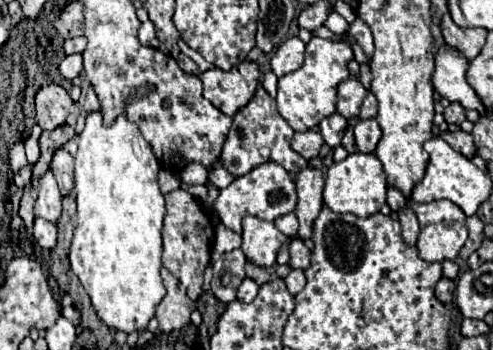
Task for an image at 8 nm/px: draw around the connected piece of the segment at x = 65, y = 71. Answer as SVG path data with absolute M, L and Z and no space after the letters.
M68 55L62 63L60 63L60 75L64 79L74 79L80 75L82 71L82 57L80 55Z

